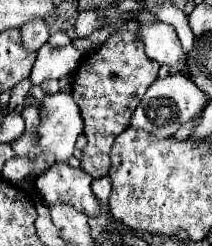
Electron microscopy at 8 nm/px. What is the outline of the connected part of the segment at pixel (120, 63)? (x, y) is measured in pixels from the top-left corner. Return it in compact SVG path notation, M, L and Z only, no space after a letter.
M128 22L122 30L112 34L102 46L86 54L72 76L72 96L80 106L84 118L84 134L88 138L82 150L82 170L92 178L106 176L110 170L110 148L116 136L128 128L130 116L146 94L148 86L158 78L160 64L150 60L144 44L138 38L138 22Z

